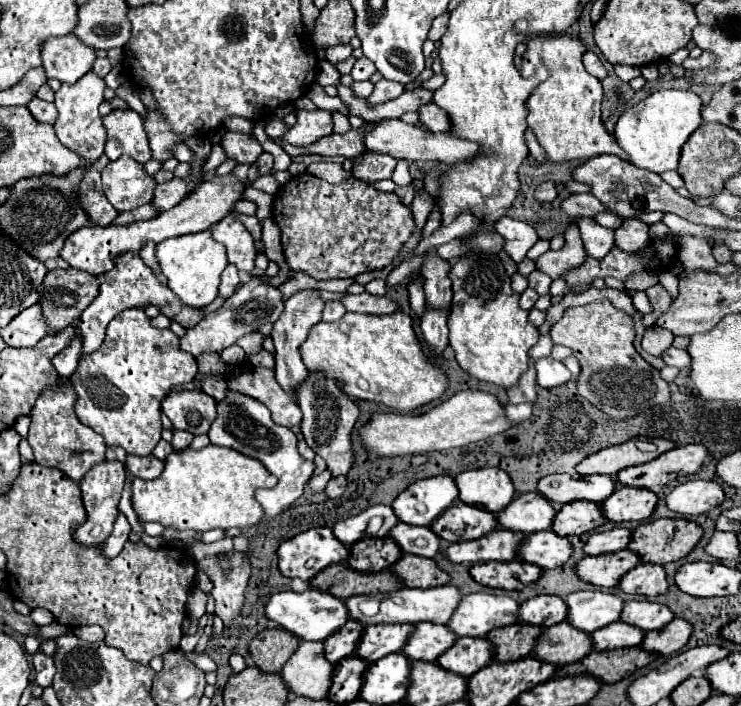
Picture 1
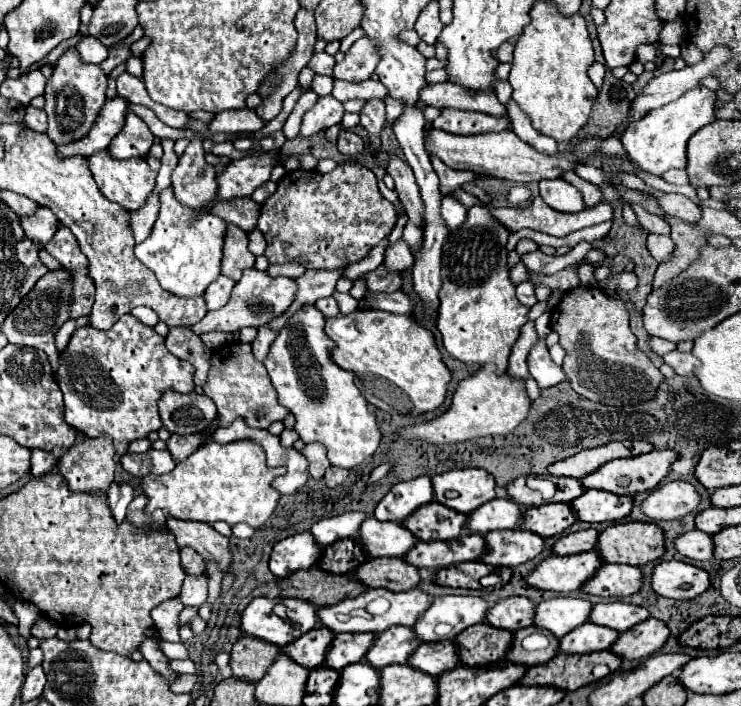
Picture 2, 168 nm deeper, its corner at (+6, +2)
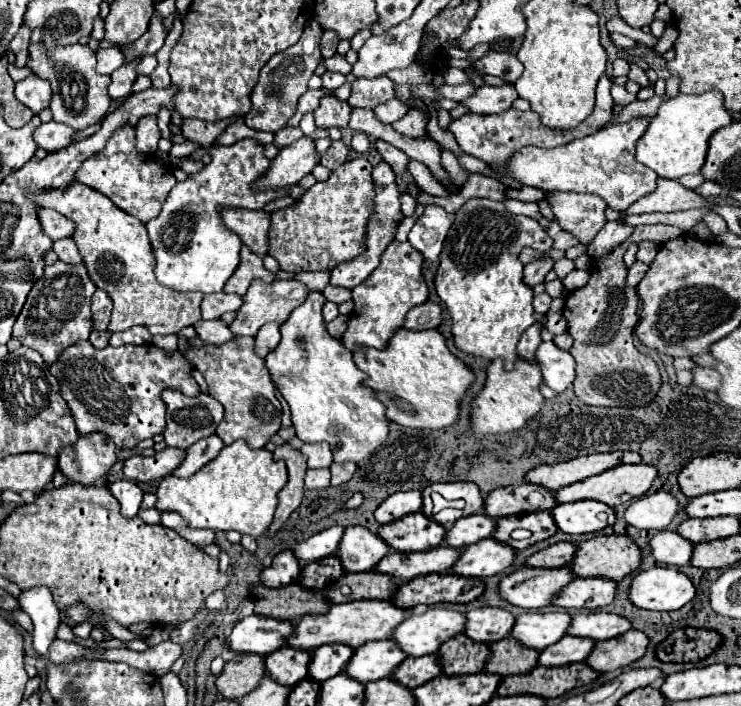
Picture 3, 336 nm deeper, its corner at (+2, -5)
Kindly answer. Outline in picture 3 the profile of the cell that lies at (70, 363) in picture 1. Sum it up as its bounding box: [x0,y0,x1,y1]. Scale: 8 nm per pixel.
[89,330,112,349]

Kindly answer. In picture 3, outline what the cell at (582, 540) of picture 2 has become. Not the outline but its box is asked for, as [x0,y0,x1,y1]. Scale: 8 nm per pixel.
[524,542,576,568]

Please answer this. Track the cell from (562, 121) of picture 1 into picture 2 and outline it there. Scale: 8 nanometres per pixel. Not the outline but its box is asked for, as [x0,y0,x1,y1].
[508,1,598,143]

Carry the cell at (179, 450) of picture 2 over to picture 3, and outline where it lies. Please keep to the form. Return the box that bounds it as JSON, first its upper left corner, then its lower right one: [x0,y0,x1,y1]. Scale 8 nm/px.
[172,434,224,476]

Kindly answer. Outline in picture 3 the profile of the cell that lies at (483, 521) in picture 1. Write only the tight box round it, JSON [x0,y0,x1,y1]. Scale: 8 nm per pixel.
[378,512,444,552]

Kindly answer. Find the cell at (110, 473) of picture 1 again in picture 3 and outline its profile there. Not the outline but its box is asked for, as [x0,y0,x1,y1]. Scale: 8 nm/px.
[58,432,116,486]

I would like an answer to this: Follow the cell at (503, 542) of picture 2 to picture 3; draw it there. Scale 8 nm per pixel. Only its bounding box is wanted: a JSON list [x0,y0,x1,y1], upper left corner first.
[450,538,516,578]

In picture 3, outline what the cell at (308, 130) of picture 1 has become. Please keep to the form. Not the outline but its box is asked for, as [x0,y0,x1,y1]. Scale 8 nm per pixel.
[314,96,350,128]

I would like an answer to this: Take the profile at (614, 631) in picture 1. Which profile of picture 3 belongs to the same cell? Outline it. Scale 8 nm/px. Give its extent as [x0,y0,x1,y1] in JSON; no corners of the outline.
[538,636,594,668]

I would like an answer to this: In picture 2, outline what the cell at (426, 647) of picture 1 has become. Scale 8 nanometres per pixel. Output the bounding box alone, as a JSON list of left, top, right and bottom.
[366,627,422,669]

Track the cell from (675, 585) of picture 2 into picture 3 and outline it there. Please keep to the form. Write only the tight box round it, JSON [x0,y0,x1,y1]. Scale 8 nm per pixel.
[628,568,696,610]

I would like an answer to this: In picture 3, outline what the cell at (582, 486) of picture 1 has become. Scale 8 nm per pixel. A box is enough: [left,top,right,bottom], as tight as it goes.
[484,484,556,518]

